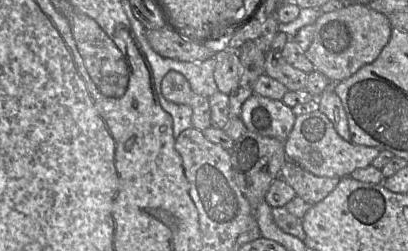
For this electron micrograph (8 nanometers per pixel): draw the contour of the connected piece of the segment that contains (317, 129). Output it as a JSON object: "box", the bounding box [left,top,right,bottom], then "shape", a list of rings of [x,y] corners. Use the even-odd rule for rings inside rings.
{"box":[284,111,380,178],"shape":[[[320,111],[296,116],[293,128],[284,141],[287,159],[297,163],[306,171],[322,177],[344,178],[359,168],[371,165],[380,150],[356,145],[341,138],[331,121]]]}

